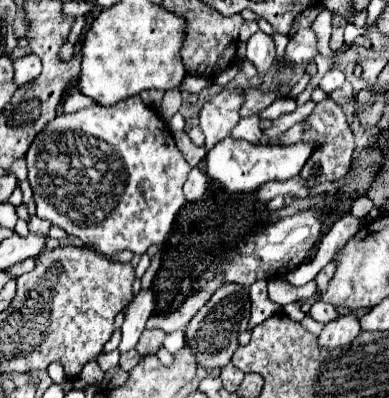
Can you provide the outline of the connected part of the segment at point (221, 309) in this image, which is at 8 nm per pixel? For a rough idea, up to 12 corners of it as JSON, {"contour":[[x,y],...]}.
{"contour":[[224,284],[188,322],[186,346],[224,368],[248,330],[246,286]]}

